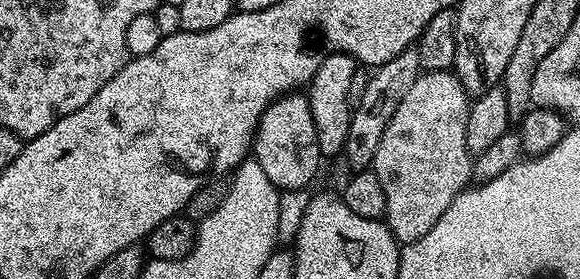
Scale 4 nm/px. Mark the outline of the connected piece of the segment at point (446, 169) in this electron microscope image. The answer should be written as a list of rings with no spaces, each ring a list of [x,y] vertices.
[[[448,69],[431,73],[422,71],[419,72],[416,83],[412,83],[408,95],[400,99],[400,107],[396,107],[392,123],[384,127],[384,135],[380,135],[380,147],[376,147],[372,168],[376,179],[380,179],[380,184],[384,187],[384,223],[392,231],[399,246],[405,247],[416,239],[424,239],[424,235],[436,227],[436,219],[440,219],[440,215],[444,215],[444,211],[448,211],[448,207],[452,207],[454,200],[462,194],[462,190],[471,184],[474,162],[465,134],[471,102],[457,73]]]

